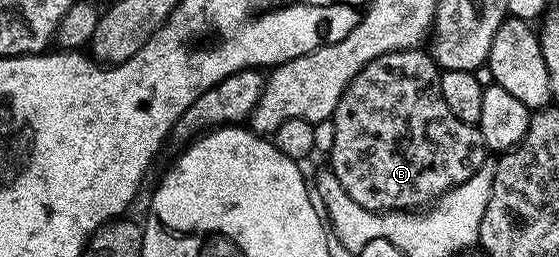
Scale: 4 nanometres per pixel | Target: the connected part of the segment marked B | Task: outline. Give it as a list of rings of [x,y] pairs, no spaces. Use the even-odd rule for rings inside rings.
[[[421,48],[395,50],[367,62],[347,86],[339,106],[333,111],[335,146],[331,153],[331,170],[339,178],[343,190],[368,212],[417,210],[428,206],[455,186],[467,182],[487,158],[480,128],[459,122],[447,107],[441,89],[442,69],[432,55]]]

